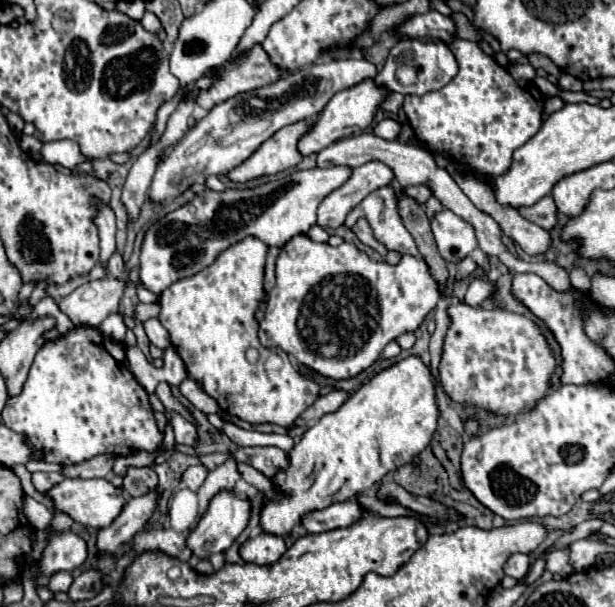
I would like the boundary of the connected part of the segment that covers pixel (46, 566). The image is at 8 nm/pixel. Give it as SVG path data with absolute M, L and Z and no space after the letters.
M65 531L55 535L47 547L43 549L41 559L37 561L37 569L41 575L51 577L57 571L73 571L87 557L85 541L73 531Z

